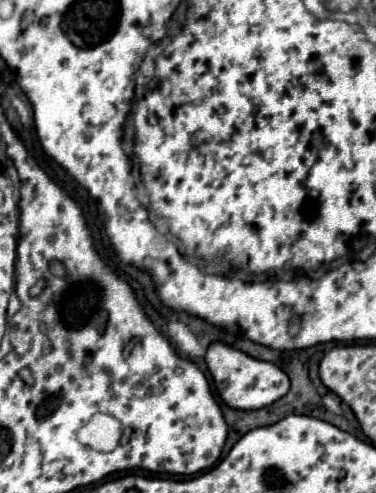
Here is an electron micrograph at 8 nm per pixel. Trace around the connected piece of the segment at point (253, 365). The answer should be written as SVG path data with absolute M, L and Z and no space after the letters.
M213 343L205 355L215 389L231 409L263 409L289 391L289 377L273 363L257 361L229 345Z

